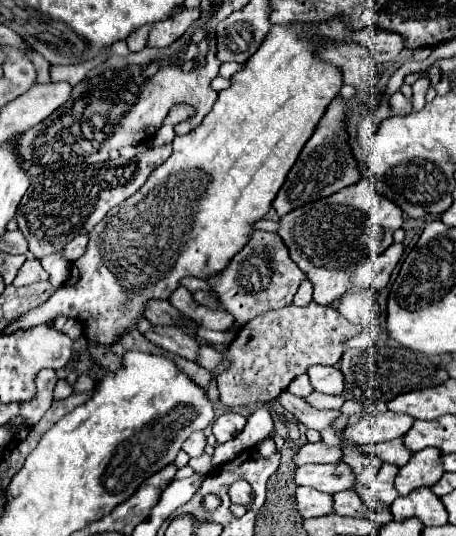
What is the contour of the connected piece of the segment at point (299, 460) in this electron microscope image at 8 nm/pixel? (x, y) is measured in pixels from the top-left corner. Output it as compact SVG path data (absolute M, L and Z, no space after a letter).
M323 441L307 443L295 455L297 465L305 465L305 463L339 463L341 459L343 459L343 451L339 447L329 447Z

